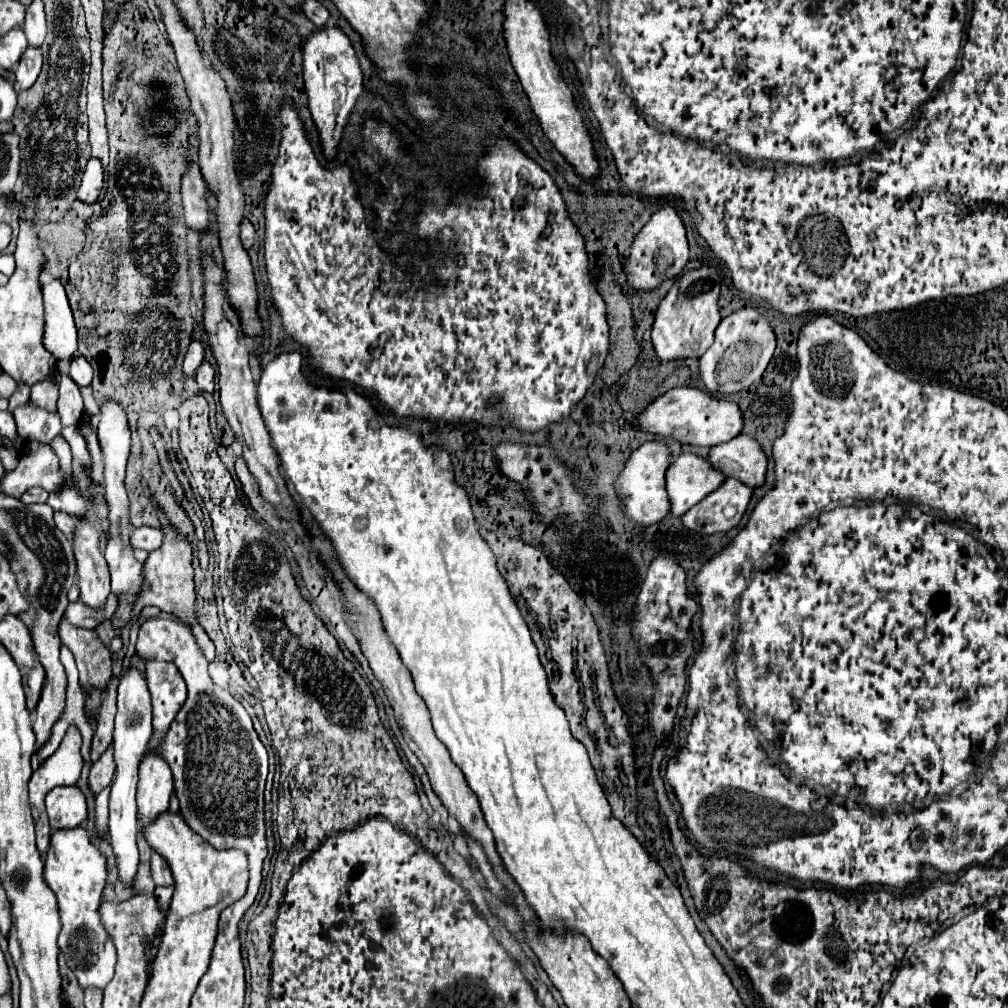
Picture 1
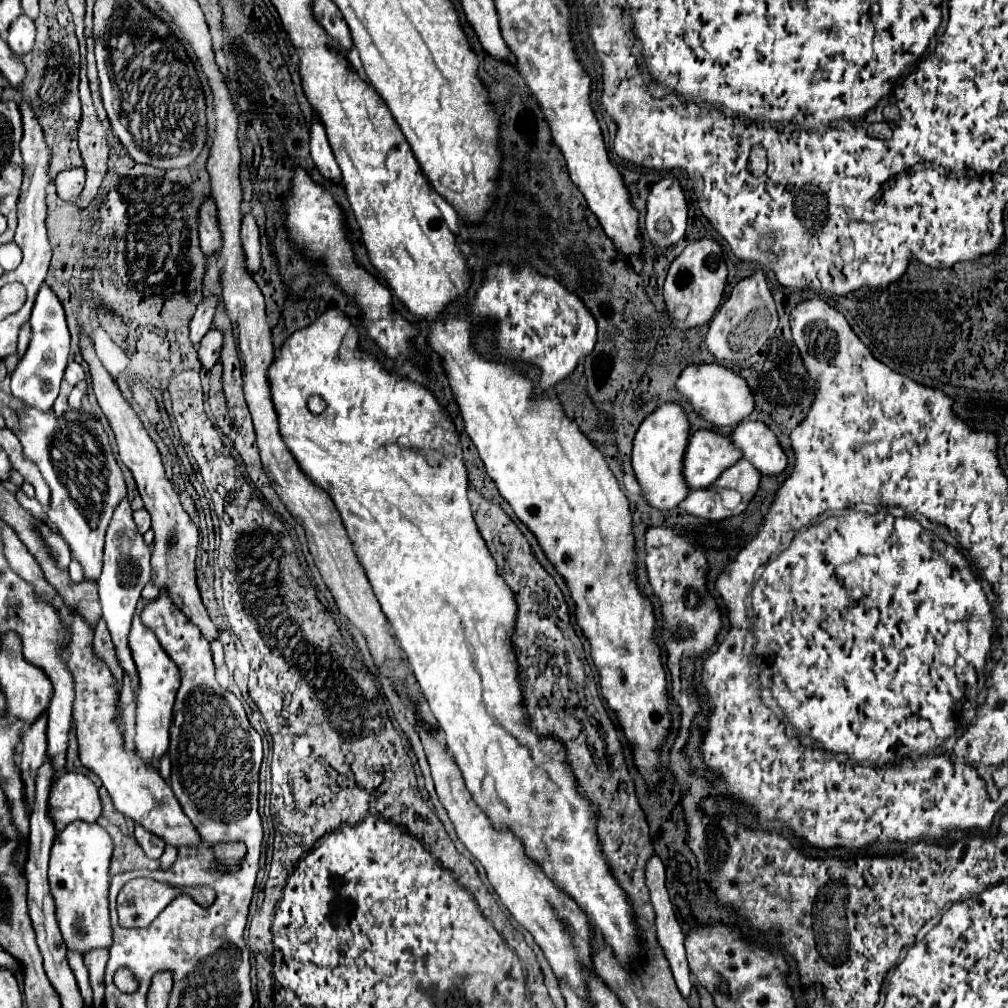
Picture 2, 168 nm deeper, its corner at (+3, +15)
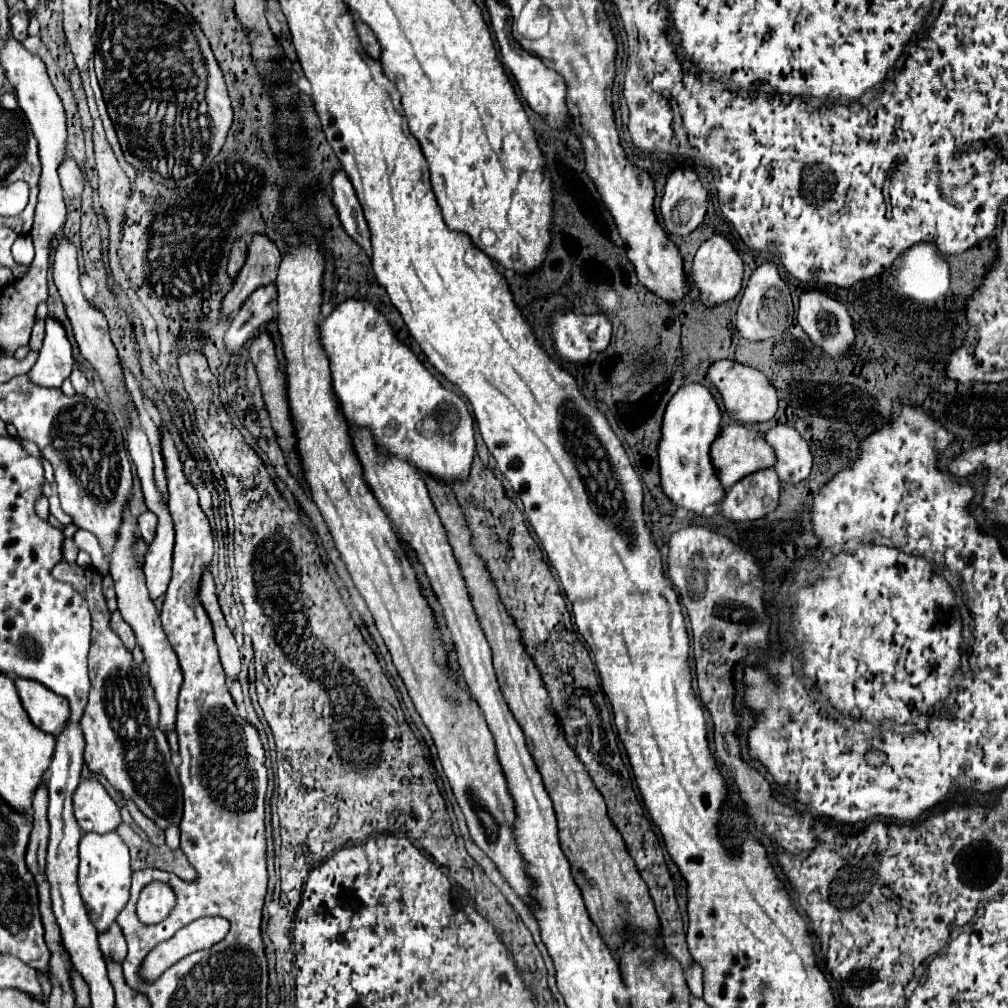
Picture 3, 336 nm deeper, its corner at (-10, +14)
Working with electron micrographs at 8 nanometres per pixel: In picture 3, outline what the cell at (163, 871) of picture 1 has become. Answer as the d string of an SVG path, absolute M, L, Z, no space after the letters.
M128 800L128 810L130 810L134 822L136 822L144 832L146 832L148 840L150 840L154 846L162 846L162 844L166 842L166 838L164 838L164 830L160 830L160 828L158 828L150 818L146 818L146 816L136 808L136 804L130 802L130 800Z

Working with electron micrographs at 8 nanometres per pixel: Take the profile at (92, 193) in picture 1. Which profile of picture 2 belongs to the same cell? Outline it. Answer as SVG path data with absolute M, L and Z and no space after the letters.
M83 167L61 171L61 173L55 177L57 195L59 195L63 201L71 201L75 195L79 195L79 193L83 191L83 185L85 185Z

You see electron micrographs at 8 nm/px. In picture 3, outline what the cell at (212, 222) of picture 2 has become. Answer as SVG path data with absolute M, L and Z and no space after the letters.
M236 238L236 242L230 248L230 256L228 256L228 276L230 278L234 278L238 274L244 260L246 260L246 242Z

